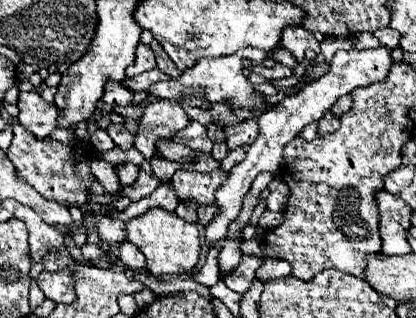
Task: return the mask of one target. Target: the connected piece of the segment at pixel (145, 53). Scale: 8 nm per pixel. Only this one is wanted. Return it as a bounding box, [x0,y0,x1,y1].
[127,43,155,77]

